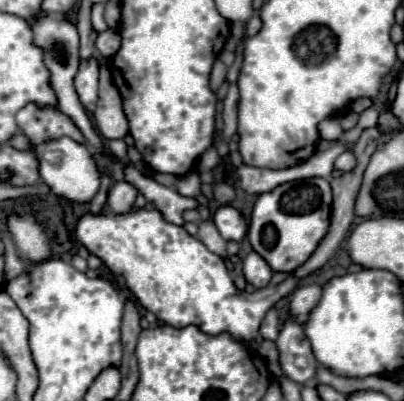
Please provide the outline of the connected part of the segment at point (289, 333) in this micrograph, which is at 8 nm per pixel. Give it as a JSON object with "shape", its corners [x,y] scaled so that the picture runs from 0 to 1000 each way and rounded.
{"shape":[[[715,791],[696,815],[681,855],[696,885],[700,935],[735,955],[765,955],[780,940],[785,895],[775,890],[760,840],[750,835],[750,810]]]}

